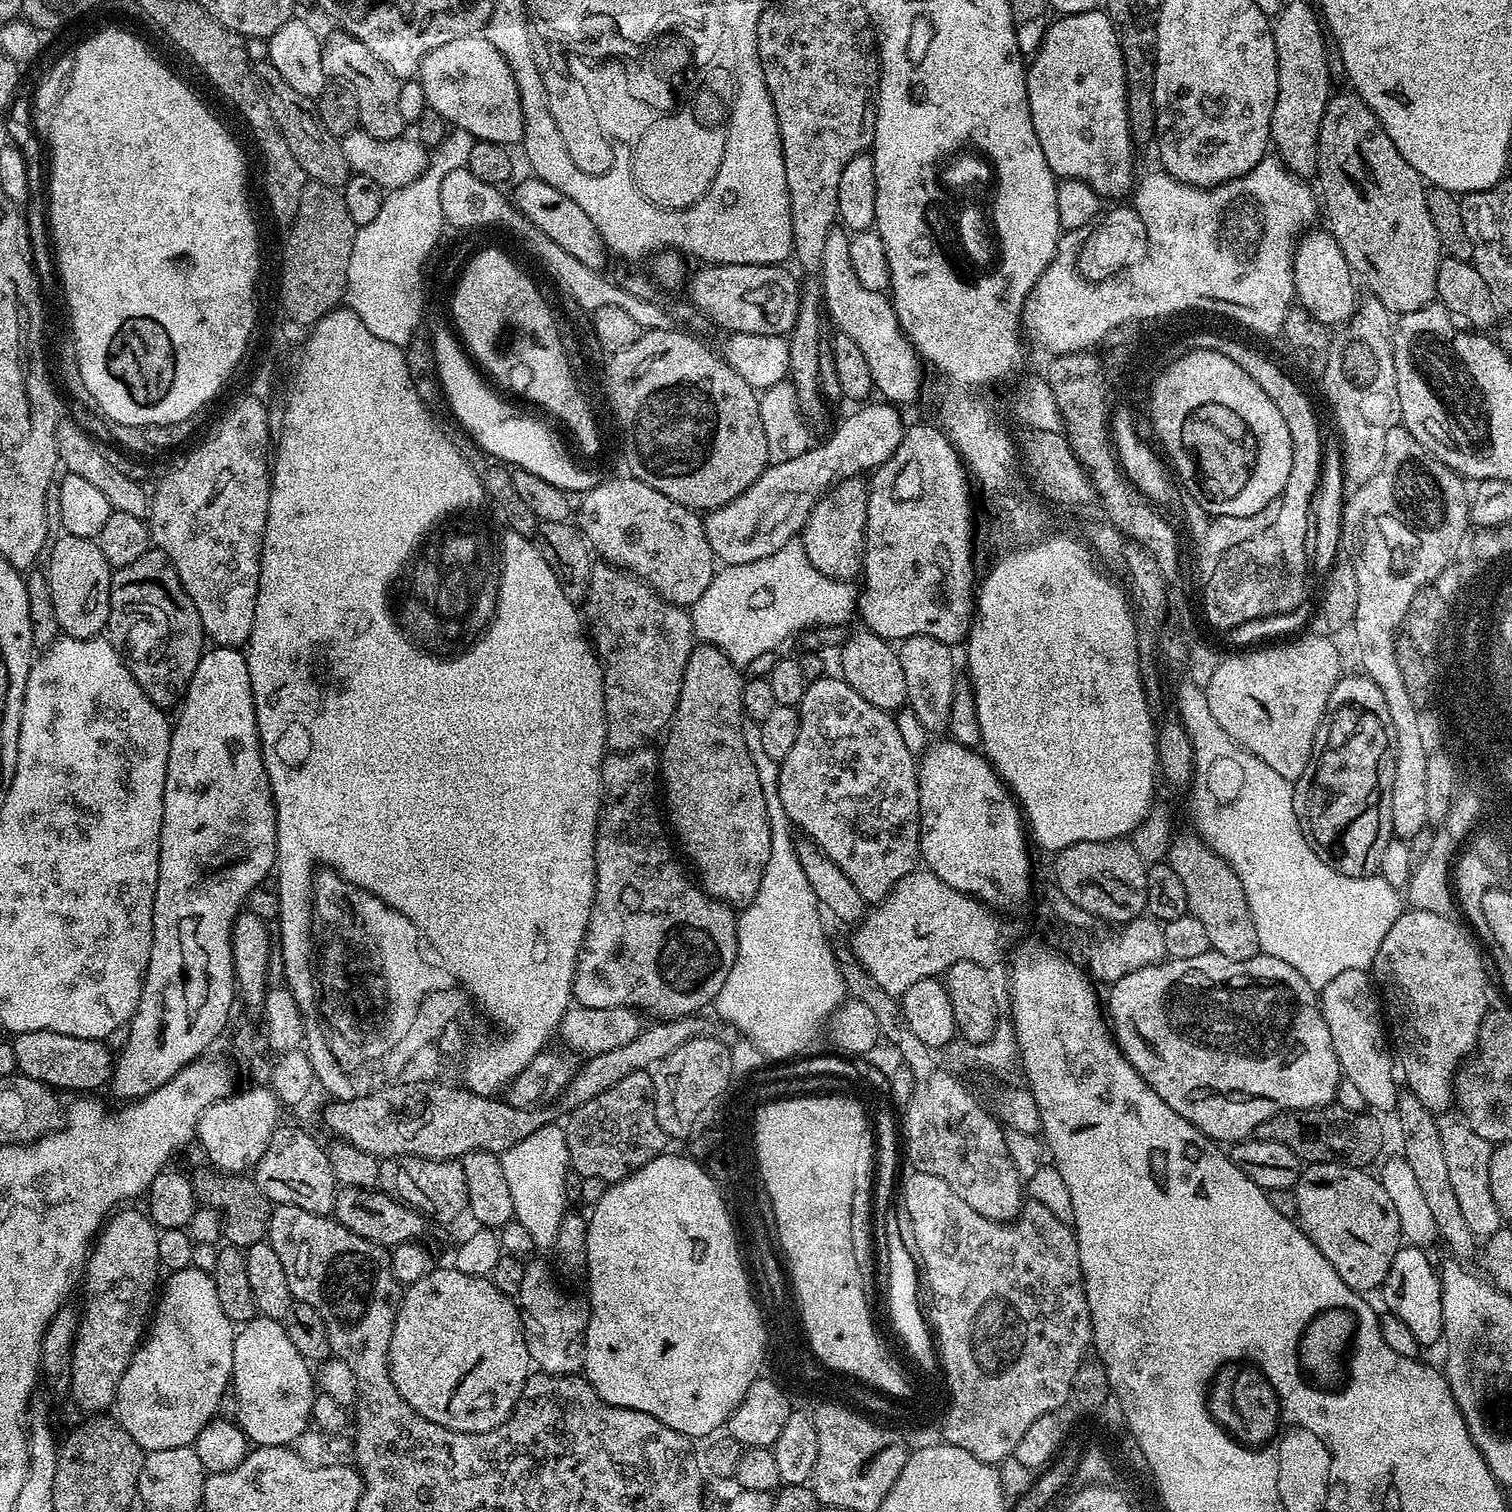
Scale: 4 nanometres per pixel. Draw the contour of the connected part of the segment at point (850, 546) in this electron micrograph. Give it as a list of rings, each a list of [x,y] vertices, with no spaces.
[[[867,479],[841,480],[813,506],[802,531],[802,547],[813,566],[832,580],[855,581],[864,571],[864,531],[868,513]]]

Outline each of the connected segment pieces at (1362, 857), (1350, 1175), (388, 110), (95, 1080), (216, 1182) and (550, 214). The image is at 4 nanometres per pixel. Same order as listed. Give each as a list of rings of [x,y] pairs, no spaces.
[[[1363,674],[1357,676],[1341,675],[1340,681],[1336,683],[1336,689],[1328,699],[1328,711],[1324,713],[1322,722],[1316,731],[1312,757],[1306,766],[1306,770],[1294,781],[1292,793],[1294,794],[1294,814],[1298,814],[1298,826],[1302,826],[1302,834],[1308,845],[1316,851],[1318,858],[1326,862],[1334,870],[1338,870],[1347,876],[1374,876],[1381,871],[1380,863],[1388,852],[1388,843],[1394,840],[1392,830],[1392,787],[1394,786],[1394,762],[1396,761],[1396,749],[1392,735],[1392,723],[1390,722],[1390,710],[1386,710],[1386,702],[1382,698],[1382,690],[1374,681]]]
[[[1309,1164],[1301,1171],[1294,1191],[1296,1193],[1295,1219],[1298,1221],[1301,1230],[1310,1238],[1310,1242],[1314,1242],[1314,1246],[1318,1246],[1322,1258],[1326,1258],[1326,1262],[1330,1262],[1330,1266],[1334,1266],[1338,1278],[1342,1278],[1342,1282],[1346,1282],[1346,1286],[1350,1286],[1354,1291],[1361,1294],[1368,1294],[1371,1288],[1379,1289],[1390,1270],[1390,1262],[1394,1262],[1394,1254],[1402,1246],[1402,1235],[1397,1211],[1394,1210],[1394,1205],[1390,1202],[1390,1197],[1386,1194],[1386,1190],[1383,1189],[1379,1179],[1373,1173],[1371,1176],[1368,1170],[1364,1168],[1352,1168],[1349,1164]]]
[[[335,30],[323,37],[322,70],[325,77],[343,82],[351,88],[354,98],[358,98],[360,111],[359,127],[379,140],[392,140],[395,136],[405,135],[406,122],[398,110],[398,90],[401,81],[376,57],[374,50],[358,38],[343,30]]]
[[[54,1030],[18,1032],[10,1043],[16,1059],[16,1072],[47,1084],[53,1090],[65,1088],[72,1094],[92,1094],[109,1083],[114,1067],[114,1052],[103,1040],[74,1038],[70,1034],[58,1034]]]
[[[205,1167],[198,1169],[194,1174],[191,1173],[192,1189],[197,1201],[203,1207],[220,1212],[224,1223],[224,1240],[241,1250],[247,1250],[251,1244],[261,1243],[268,1235],[268,1223],[272,1217],[273,1205],[264,1197],[255,1179],[244,1174],[229,1174]]]
[[[529,178],[517,186],[514,203],[522,215],[531,217],[538,224],[544,225],[545,232],[551,233],[553,241],[566,250],[567,254],[578,258],[582,266],[595,270],[604,268],[603,264],[607,262],[608,256],[610,257],[609,249],[604,246],[604,237],[600,235],[598,226],[590,222],[590,217],[583,212],[582,206],[578,206],[578,202],[566,198],[566,194],[562,194],[545,180]]]

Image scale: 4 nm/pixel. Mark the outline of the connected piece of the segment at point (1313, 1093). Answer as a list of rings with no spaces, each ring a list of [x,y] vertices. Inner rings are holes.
[[[1214,951],[1198,958],[1168,958],[1161,963],[1126,974],[1109,988],[1112,989],[1108,992],[1108,1000],[1106,996],[1106,1016],[1110,1021],[1110,1031],[1116,1045],[1124,1051],[1124,1057],[1134,1066],[1136,1073],[1150,1085],[1154,1094],[1158,1094],[1158,1098],[1162,1098],[1162,1102],[1166,1102],[1166,1106],[1174,1110],[1174,1114],[1182,1114],[1186,1122],[1193,1124],[1202,1135],[1209,1136],[1214,1141],[1231,1146],[1238,1140],[1249,1139],[1255,1133],[1256,1127],[1274,1114],[1289,1112],[1292,1108],[1321,1108],[1336,1099],[1342,1073],[1334,1042],[1331,1041],[1330,1029],[1321,1012],[1317,989],[1312,988],[1310,982],[1306,982],[1306,978],[1302,978],[1302,974],[1294,970],[1294,966],[1286,966],[1286,962],[1278,958],[1261,954],[1254,958],[1235,960]]]

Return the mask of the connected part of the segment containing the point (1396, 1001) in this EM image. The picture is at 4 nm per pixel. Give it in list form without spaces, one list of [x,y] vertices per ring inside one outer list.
[[[1401,911],[1386,938],[1382,938],[1382,946],[1370,969],[1386,1009],[1394,1056],[1399,1071],[1404,1071],[1407,1091],[1416,1095],[1422,1106],[1433,1114],[1453,1107],[1456,1074],[1460,1065],[1473,1055],[1480,1036],[1480,1024],[1490,1008],[1488,980],[1484,977],[1484,960],[1476,949],[1477,941],[1471,935],[1468,937],[1455,922],[1453,917],[1439,917],[1434,913]]]

